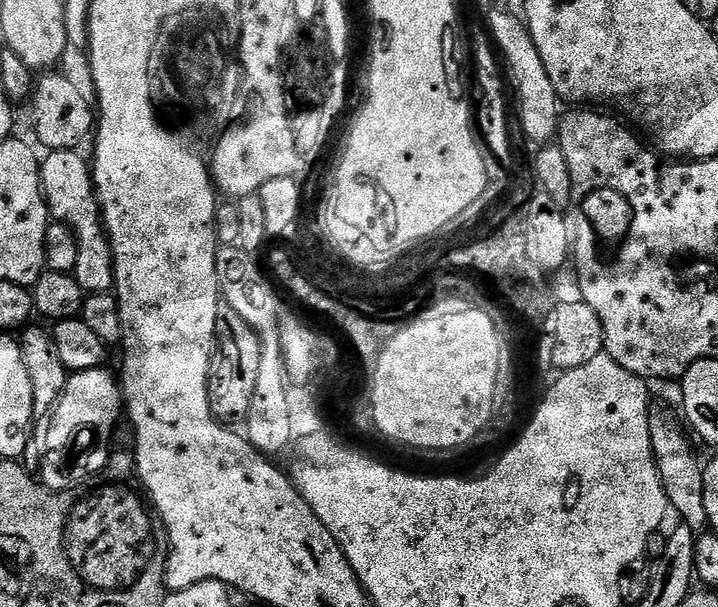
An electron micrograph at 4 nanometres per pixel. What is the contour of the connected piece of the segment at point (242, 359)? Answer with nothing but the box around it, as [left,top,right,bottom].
[208,303,261,426]

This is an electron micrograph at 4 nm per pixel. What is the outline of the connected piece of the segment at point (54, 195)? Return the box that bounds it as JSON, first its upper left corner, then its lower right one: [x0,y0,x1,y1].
[40,150,112,269]

